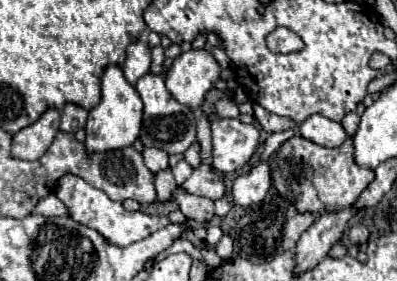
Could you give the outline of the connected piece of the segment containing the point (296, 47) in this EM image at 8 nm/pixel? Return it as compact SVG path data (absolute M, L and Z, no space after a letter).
M275 29L273 33L267 35L267 47L273 53L293 53L301 51L305 43L301 43L301 37L289 29Z

